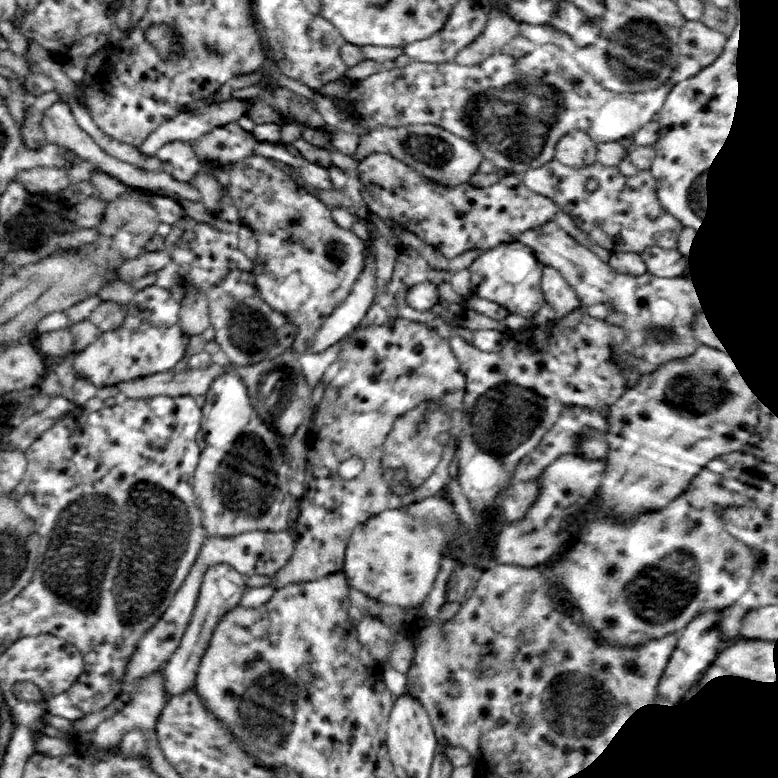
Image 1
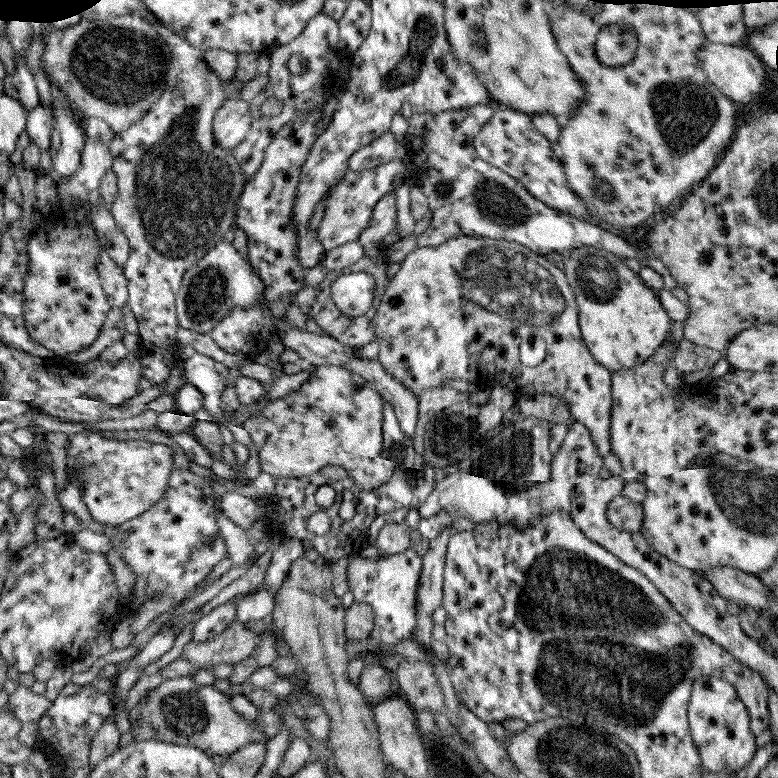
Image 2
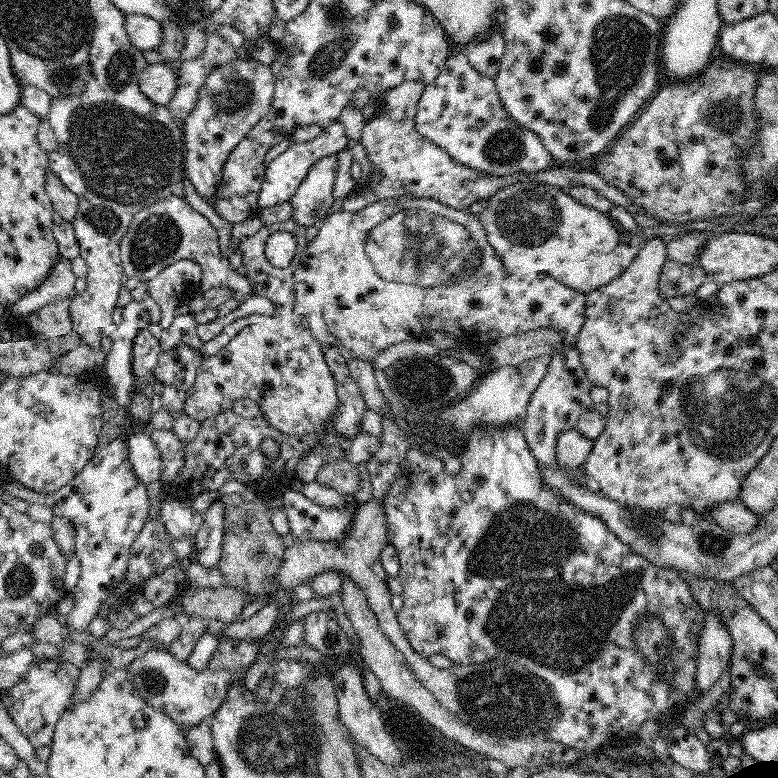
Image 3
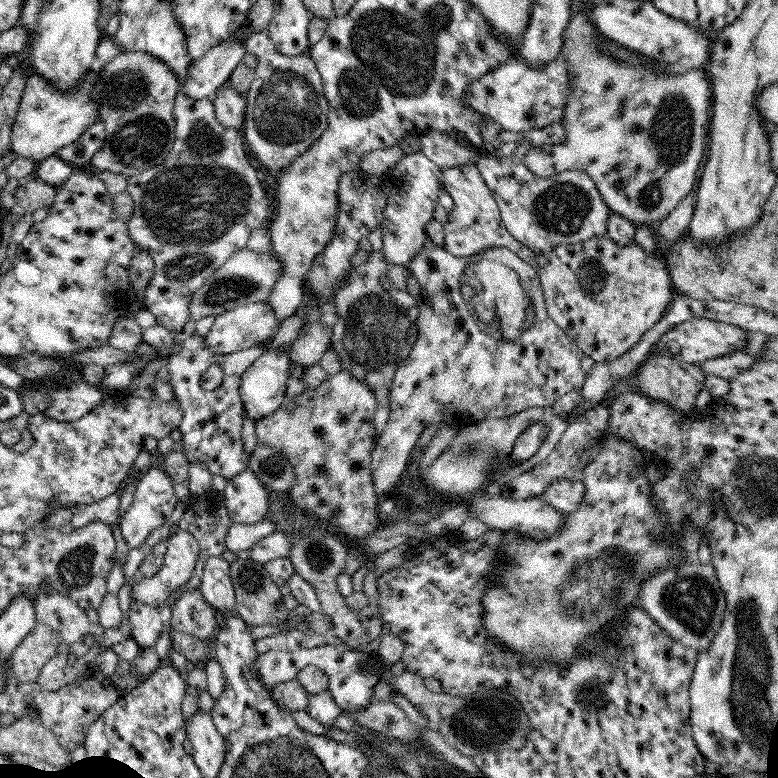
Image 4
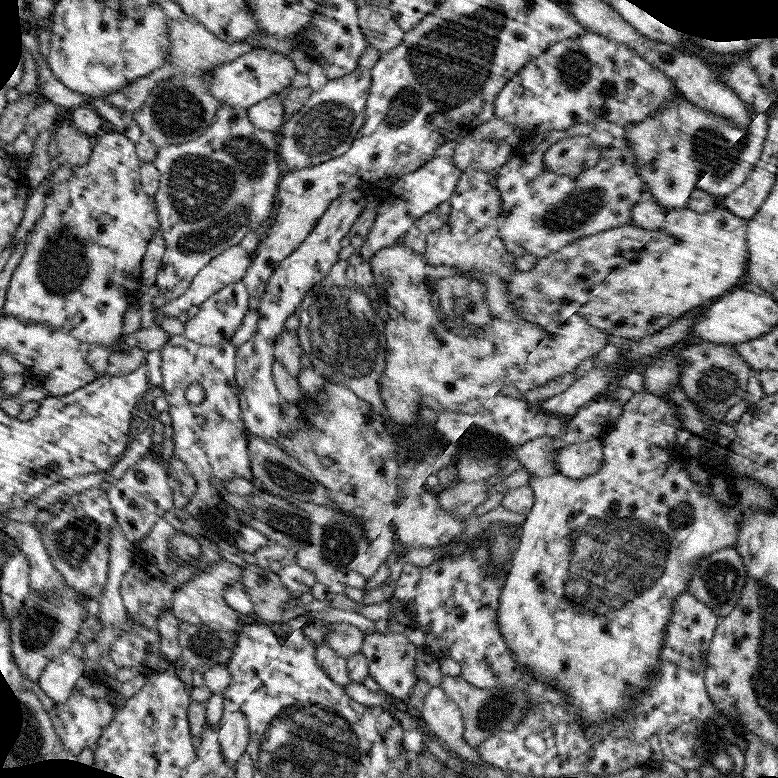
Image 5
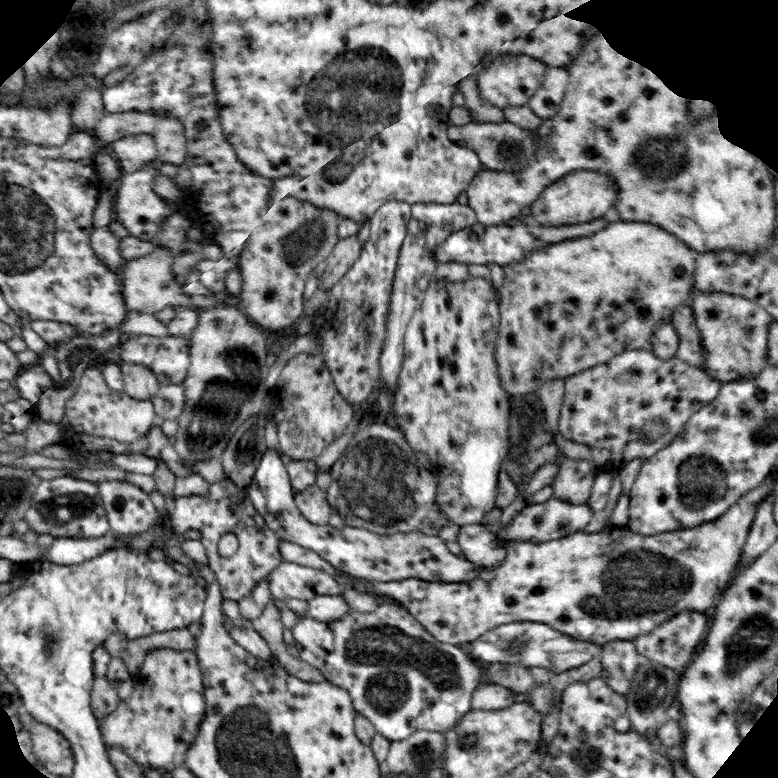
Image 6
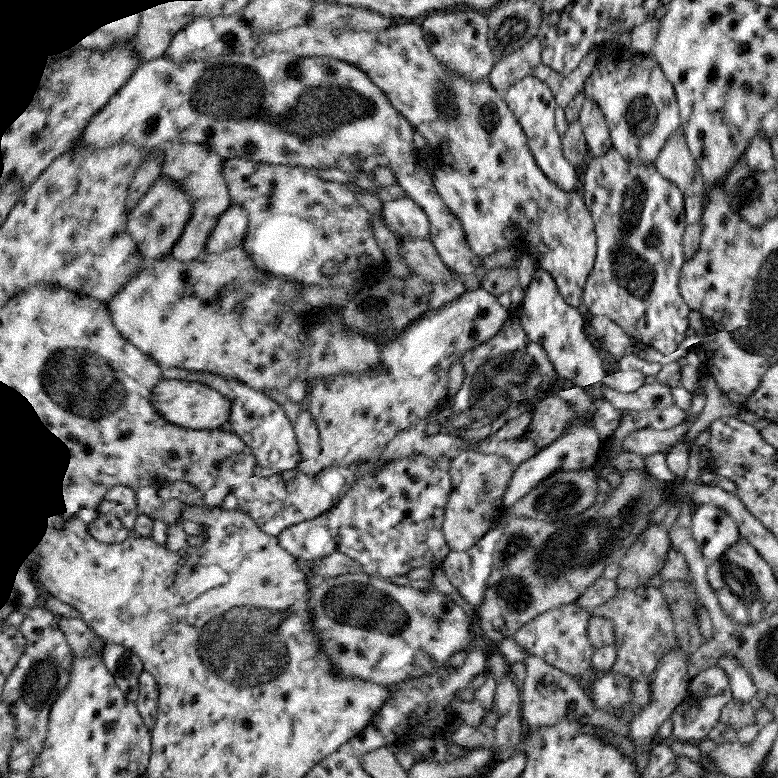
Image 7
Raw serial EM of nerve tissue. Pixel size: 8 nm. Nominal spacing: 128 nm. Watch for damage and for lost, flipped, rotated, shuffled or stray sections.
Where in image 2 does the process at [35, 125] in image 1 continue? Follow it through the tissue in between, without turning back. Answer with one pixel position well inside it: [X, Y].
[233, 646]

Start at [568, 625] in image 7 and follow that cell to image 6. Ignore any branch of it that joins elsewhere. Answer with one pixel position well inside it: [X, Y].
[166, 355]

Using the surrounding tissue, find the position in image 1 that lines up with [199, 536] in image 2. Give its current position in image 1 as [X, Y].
[147, 113]

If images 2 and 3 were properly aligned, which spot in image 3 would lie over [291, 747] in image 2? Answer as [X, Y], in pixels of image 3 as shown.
[252, 707]

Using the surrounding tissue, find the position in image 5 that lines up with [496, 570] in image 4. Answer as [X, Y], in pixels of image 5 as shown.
[538, 542]

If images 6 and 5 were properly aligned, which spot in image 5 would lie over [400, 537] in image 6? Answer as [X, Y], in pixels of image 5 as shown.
[317, 274]

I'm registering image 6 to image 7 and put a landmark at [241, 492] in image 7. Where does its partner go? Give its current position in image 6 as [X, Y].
[455, 210]

